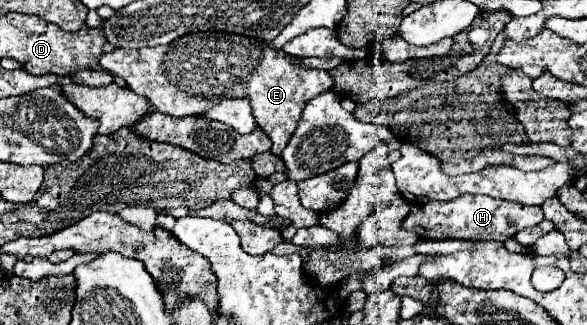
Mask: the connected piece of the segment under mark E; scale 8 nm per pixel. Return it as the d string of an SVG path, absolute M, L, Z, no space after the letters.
M190 33L170 45L114 49L100 57L100 65L122 77L134 93L148 97L156 111L174 117L202 115L222 99L246 97L258 127L264 129L274 143L274 155L280 155L294 135L306 101L334 87L334 79L328 71L304 67L282 49L238 33Z

